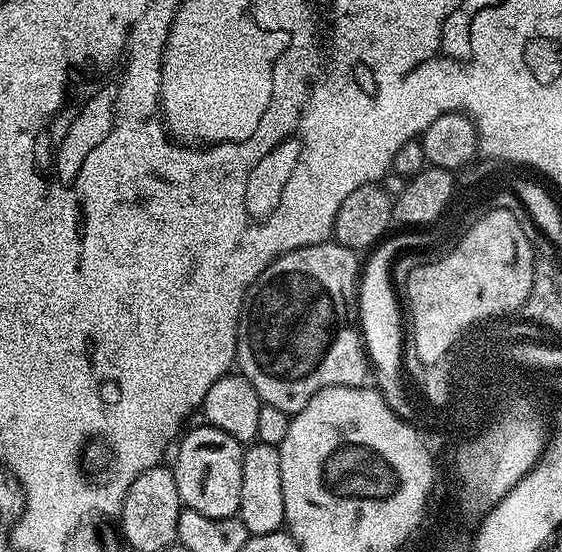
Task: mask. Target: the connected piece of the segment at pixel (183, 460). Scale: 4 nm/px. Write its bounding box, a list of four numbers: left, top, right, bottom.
[174,424,245,518]

